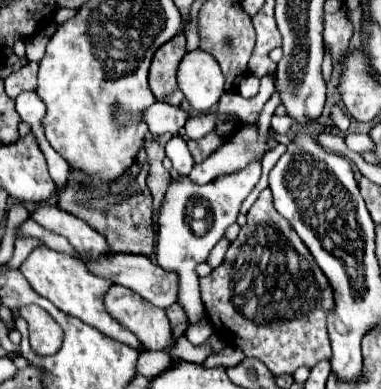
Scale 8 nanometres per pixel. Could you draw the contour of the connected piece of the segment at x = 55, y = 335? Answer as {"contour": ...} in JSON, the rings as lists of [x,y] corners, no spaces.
{"contour":[[[37,305],[19,307],[19,317],[27,319],[29,323],[30,345],[33,351],[40,356],[55,355],[63,343],[63,331],[53,321],[53,317]]]}

